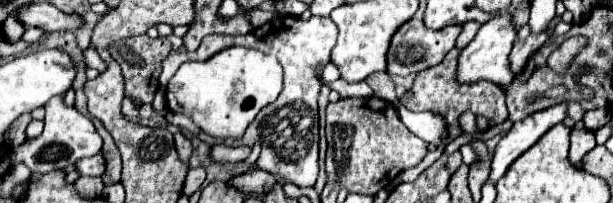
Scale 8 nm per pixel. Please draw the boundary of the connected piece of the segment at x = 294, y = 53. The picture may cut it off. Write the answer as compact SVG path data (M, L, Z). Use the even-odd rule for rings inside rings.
M278 17L276 21L254 29L248 35L210 35L204 37L202 45L194 53L182 51L170 51L168 59L162 61L162 75L159 84L166 86L170 77L176 73L176 69L184 61L204 61L210 59L214 53L232 47L232 45L244 45L254 47L260 43L264 49L272 49L272 53L278 57L278 61L284 67L284 89L280 97L264 107L256 119L250 123L242 139L236 143L254 145L256 141L262 143L262 155L258 157L258 167L276 175L282 181L290 181L298 187L308 187L316 183L318 177L318 93L320 93L320 81L316 79L314 71L318 65L326 65L330 61L330 51L334 47L334 41L338 37L336 25L328 17L312 17L308 21L300 17Z

